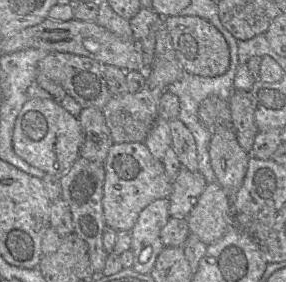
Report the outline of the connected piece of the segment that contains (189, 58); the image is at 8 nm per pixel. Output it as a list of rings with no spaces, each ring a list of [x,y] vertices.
[[[169,16],[164,20],[175,54],[186,72],[202,77],[217,77],[227,72],[230,49],[223,34],[212,23],[194,16]]]

